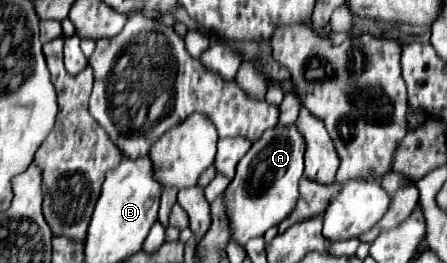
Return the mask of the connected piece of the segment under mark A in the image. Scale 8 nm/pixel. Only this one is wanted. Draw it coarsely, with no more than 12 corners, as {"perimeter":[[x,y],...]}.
{"perimeter":[[273,127],[223,193],[231,239],[247,245],[299,199],[303,137]]}

